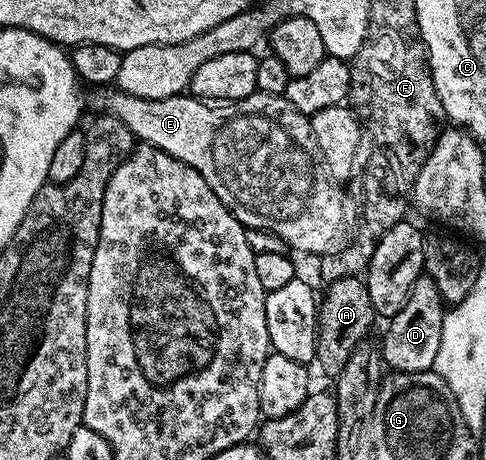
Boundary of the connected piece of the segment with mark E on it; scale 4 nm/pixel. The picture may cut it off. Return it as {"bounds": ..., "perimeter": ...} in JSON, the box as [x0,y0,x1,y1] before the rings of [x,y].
{"bounds":[92,86,345,258],"perimeter":[[[100,86],[93,92],[96,93],[92,96],[92,104],[97,108],[95,110],[97,113],[118,118],[131,130],[137,141],[154,146],[158,150],[178,158],[178,162],[198,170],[198,174],[202,174],[202,178],[206,178],[206,186],[210,186],[210,190],[214,190],[214,194],[218,194],[218,198],[230,210],[230,214],[234,214],[234,218],[238,218],[238,222],[244,225],[245,229],[257,228],[263,232],[274,234],[278,238],[282,238],[284,245],[291,249],[293,253],[309,252],[313,258],[326,256],[329,252],[337,251],[345,243],[344,196],[340,193],[340,190],[342,190],[341,185],[332,180],[326,171],[325,165],[320,161],[321,152],[316,144],[309,117],[302,115],[298,110],[294,110],[294,106],[290,106],[290,102],[285,100],[283,95],[275,96],[274,94],[254,91],[241,100],[209,102],[191,94],[181,94],[168,98],[138,98],[132,94],[119,91],[112,86]]]}

